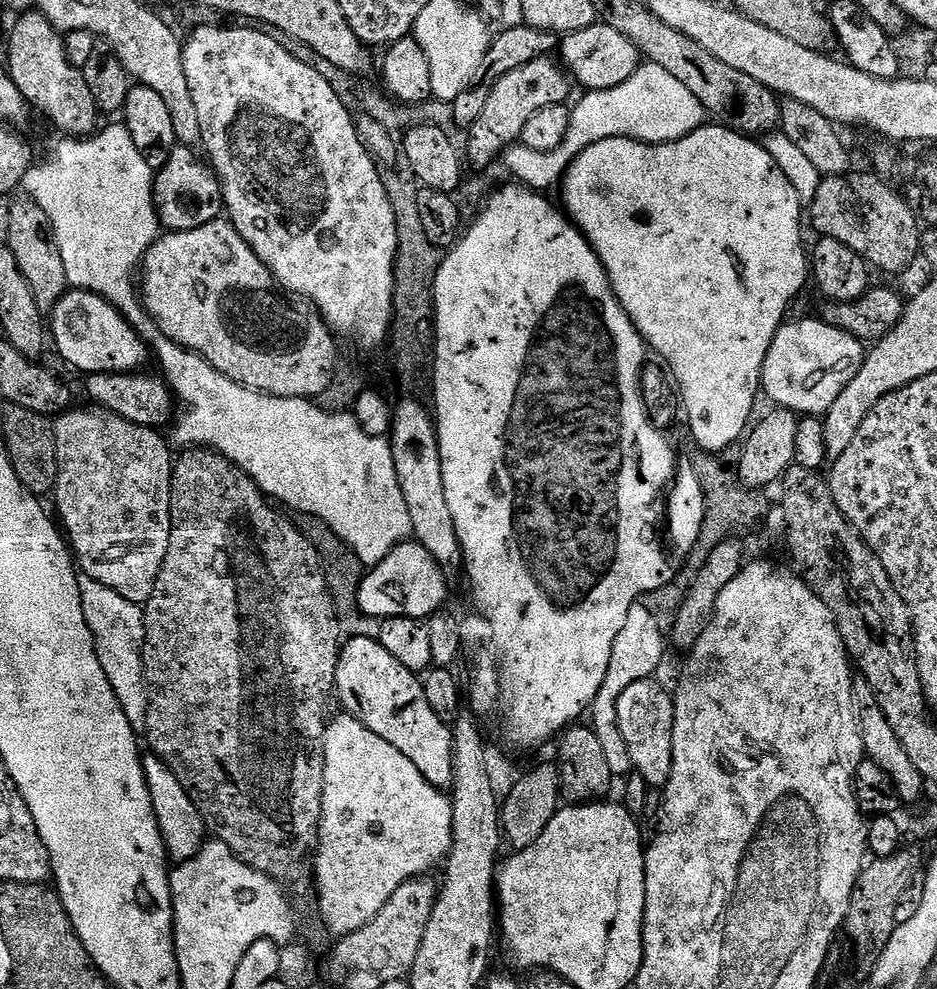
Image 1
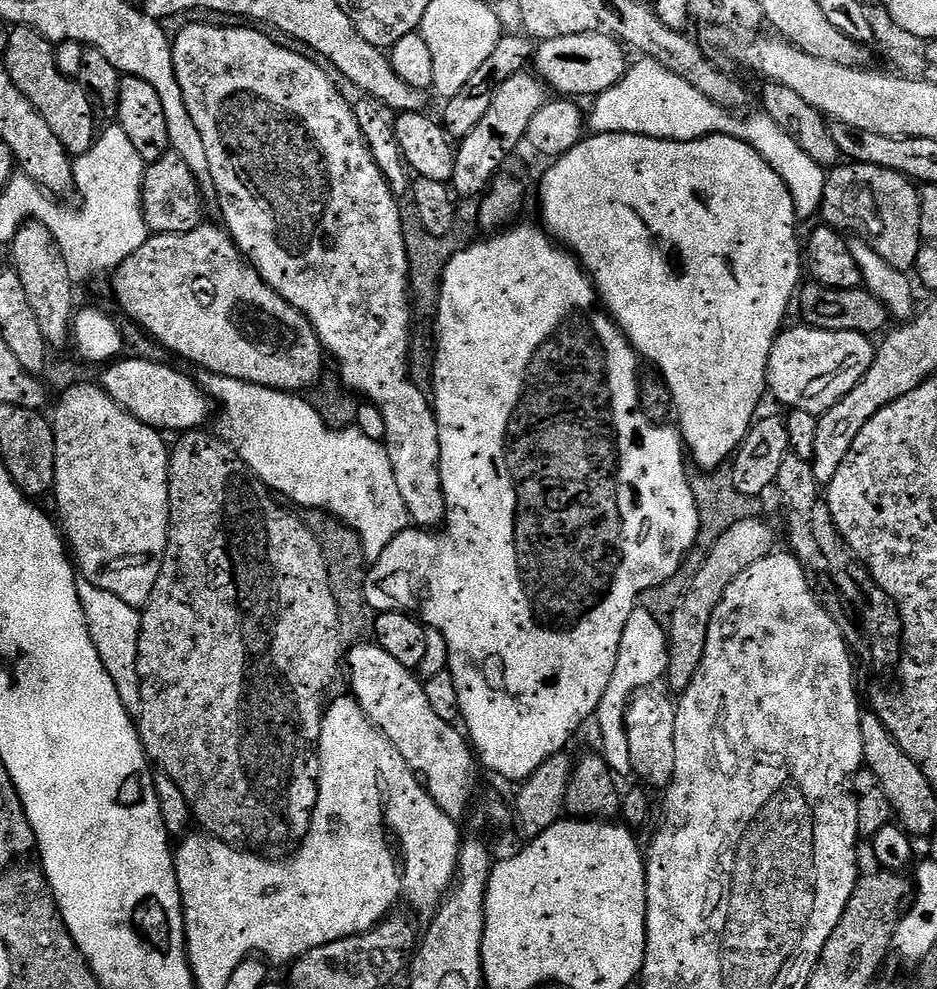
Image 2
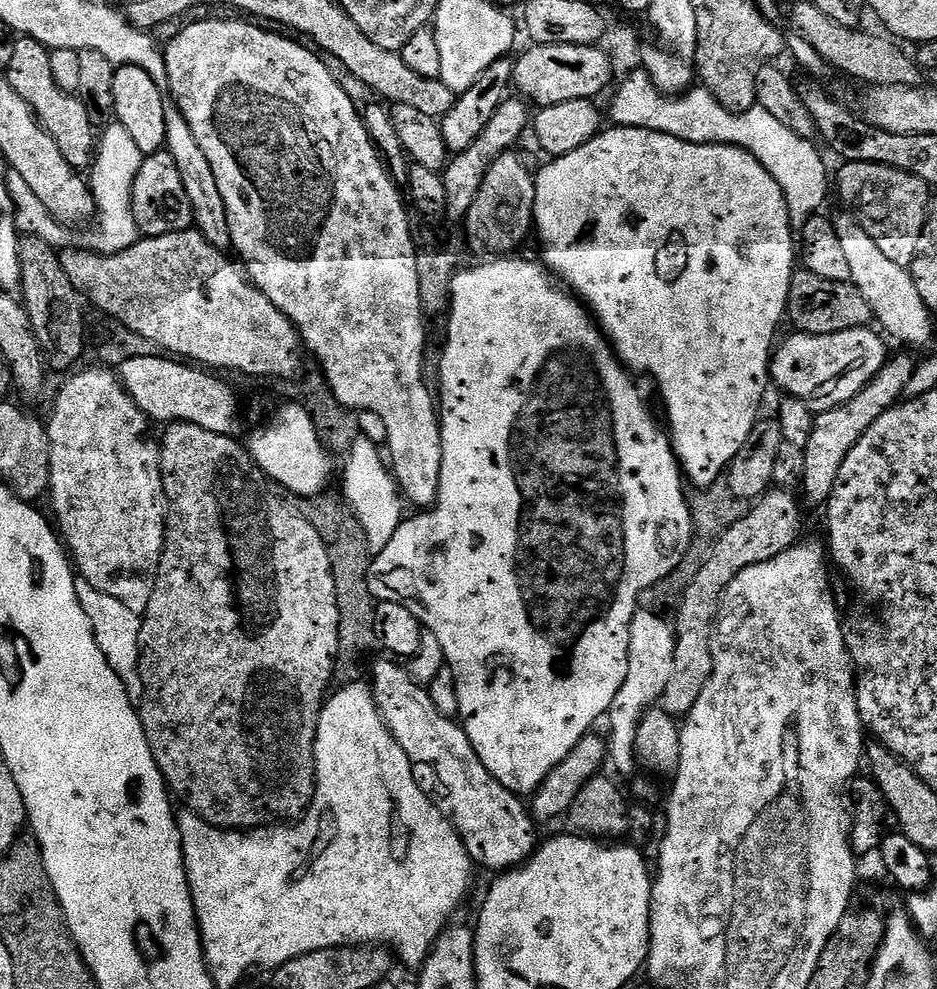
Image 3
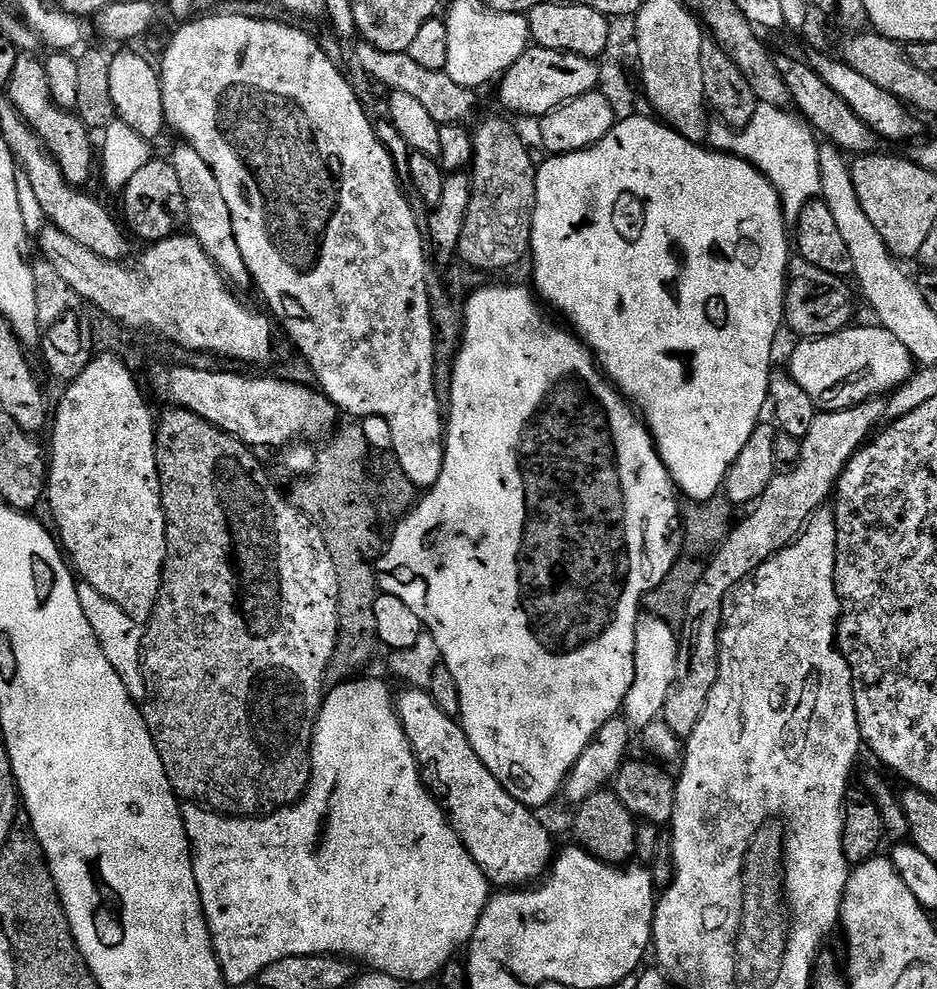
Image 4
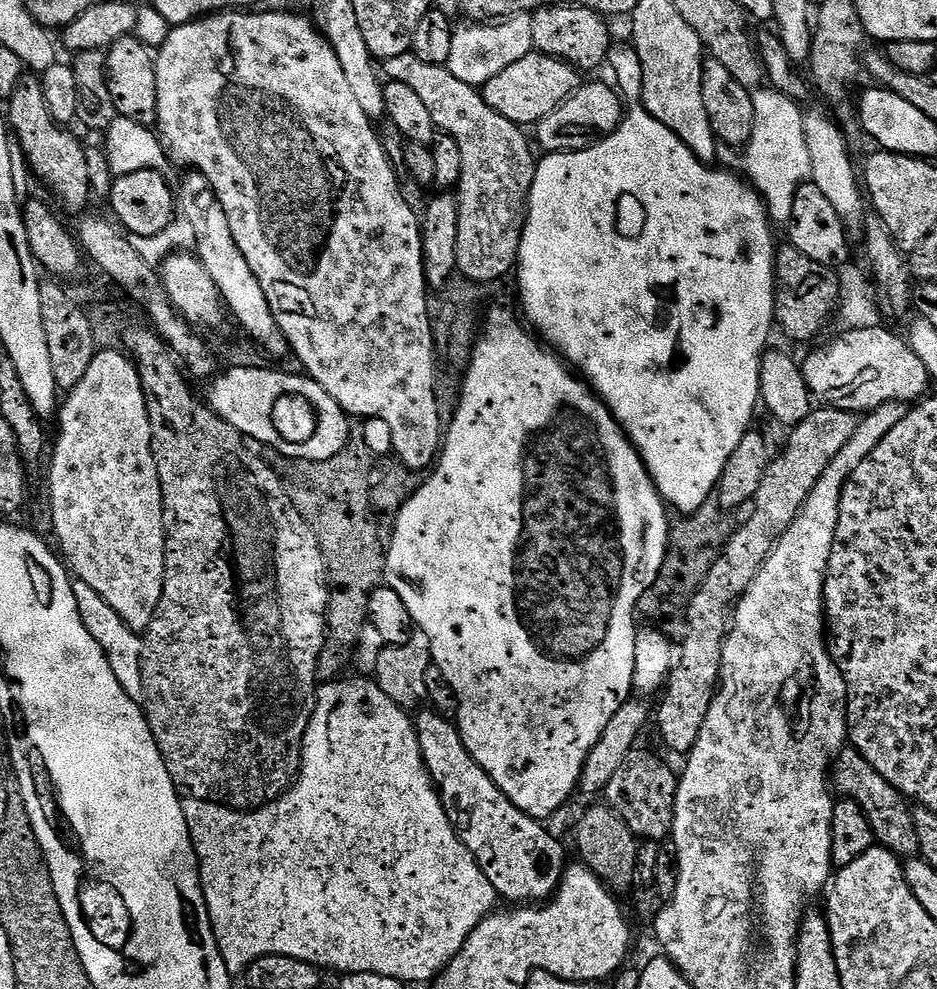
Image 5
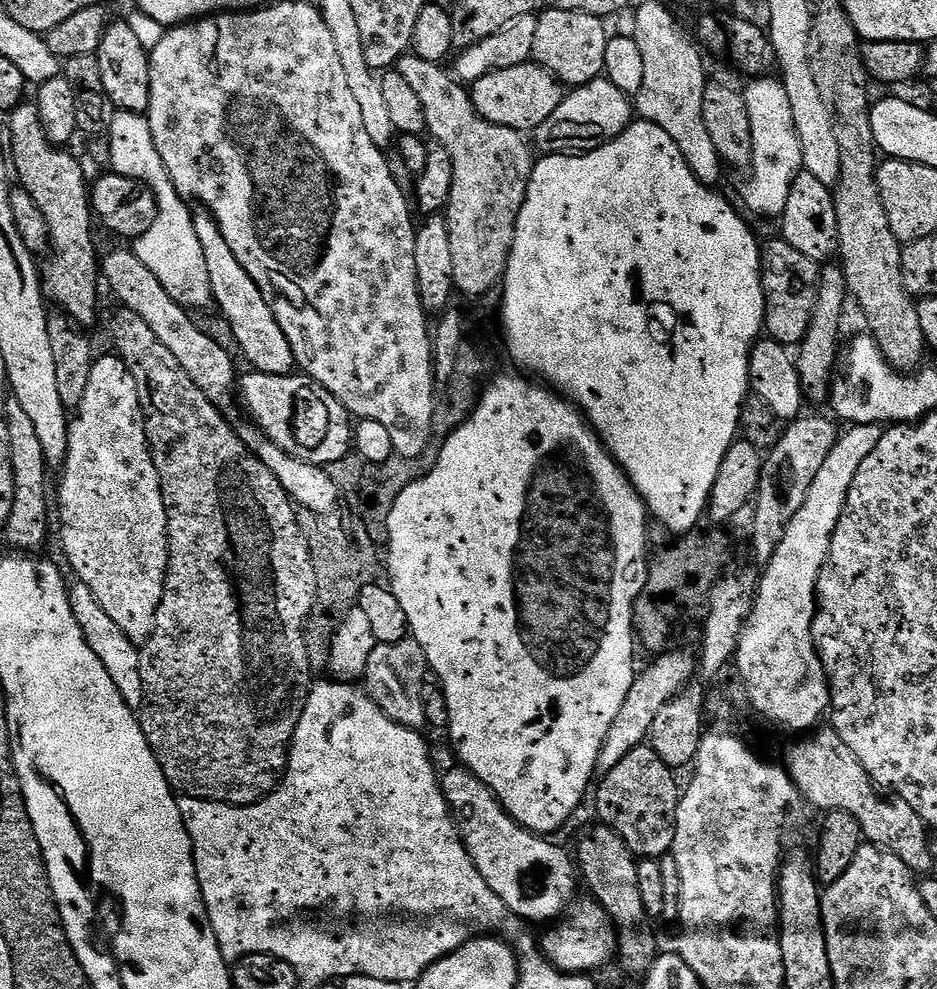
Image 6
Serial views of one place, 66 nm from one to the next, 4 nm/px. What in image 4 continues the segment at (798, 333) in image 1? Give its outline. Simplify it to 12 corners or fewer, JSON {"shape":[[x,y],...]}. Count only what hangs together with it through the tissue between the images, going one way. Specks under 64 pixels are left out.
{"shape":[[885,328],[805,339],[787,371],[821,409],[891,394],[914,371]]}

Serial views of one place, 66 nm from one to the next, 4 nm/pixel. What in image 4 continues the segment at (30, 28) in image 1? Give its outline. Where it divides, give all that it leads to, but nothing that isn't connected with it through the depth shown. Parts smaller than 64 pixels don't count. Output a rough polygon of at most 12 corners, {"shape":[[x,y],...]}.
{"shape":[[21,52],[6,99],[66,182],[92,176],[93,133],[50,98],[44,60]]}

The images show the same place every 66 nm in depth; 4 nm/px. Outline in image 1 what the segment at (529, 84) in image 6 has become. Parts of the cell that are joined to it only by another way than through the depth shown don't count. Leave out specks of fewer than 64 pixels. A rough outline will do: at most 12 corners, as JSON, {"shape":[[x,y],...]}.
{"shape":[[614,26],[567,33],[558,56],[590,92],[622,86],[642,63]]}

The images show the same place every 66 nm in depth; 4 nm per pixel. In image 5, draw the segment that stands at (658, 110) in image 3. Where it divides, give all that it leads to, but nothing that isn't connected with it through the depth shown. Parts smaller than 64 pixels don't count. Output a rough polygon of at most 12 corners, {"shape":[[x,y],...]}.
{"shape":[[755,89],[744,172],[773,225],[809,183],[804,112]]}

